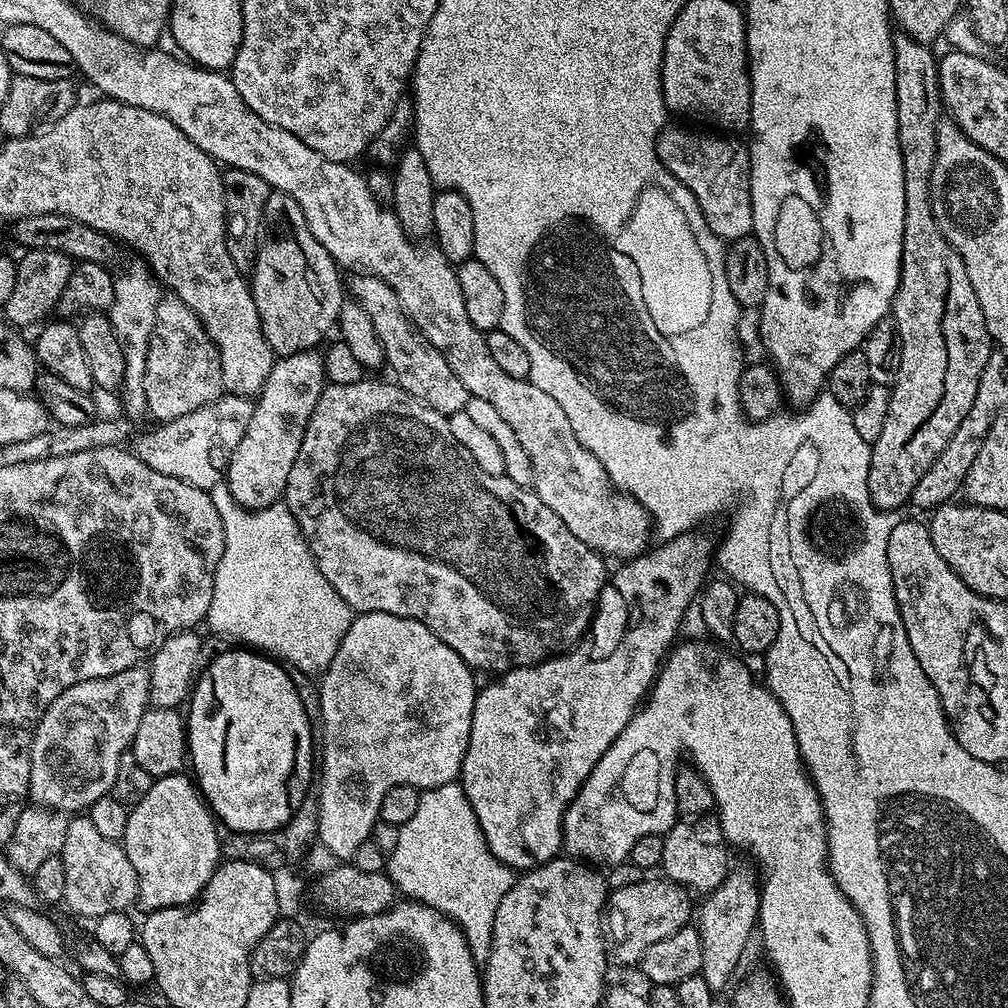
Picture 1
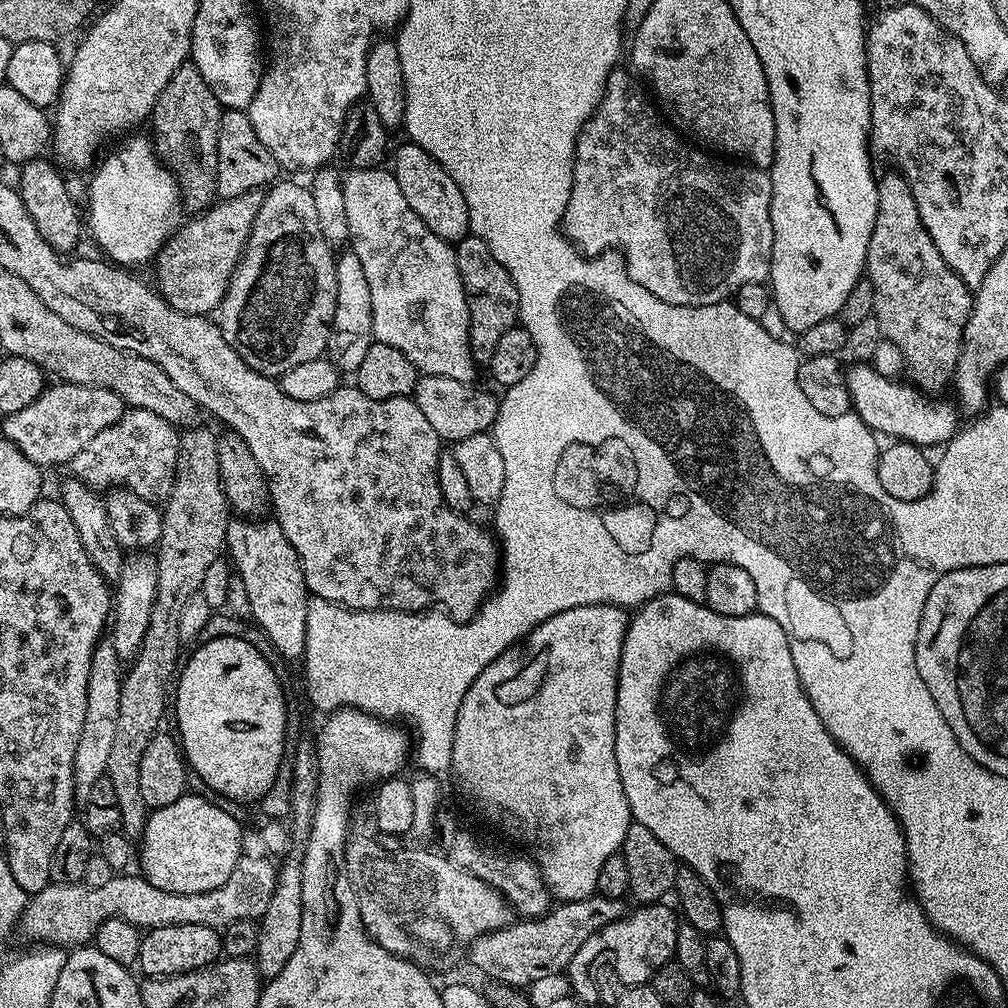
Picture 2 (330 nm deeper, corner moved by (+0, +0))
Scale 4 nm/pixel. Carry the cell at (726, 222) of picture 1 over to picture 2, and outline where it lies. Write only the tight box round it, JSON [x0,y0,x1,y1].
[562,70,774,306]

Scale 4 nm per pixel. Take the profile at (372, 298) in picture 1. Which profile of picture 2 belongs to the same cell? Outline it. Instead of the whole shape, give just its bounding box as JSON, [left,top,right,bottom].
[414,375,500,442]

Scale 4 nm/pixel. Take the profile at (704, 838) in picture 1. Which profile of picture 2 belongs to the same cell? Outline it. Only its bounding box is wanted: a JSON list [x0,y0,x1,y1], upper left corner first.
[566,903,678,1006]

